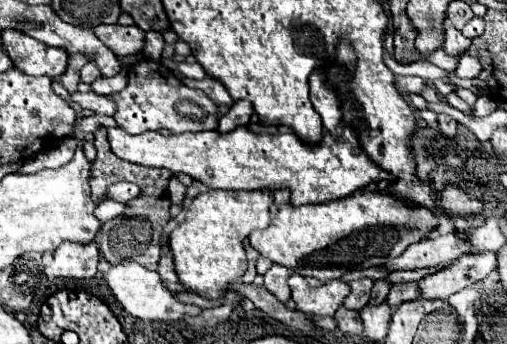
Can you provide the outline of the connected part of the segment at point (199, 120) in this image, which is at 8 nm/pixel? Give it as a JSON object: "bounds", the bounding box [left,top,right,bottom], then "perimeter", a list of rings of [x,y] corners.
{"bounds":[106,59,218,135],"perimeter":[[[140,59],[130,65],[126,89],[106,97],[116,105],[116,123],[132,135],[160,129],[168,129],[170,133],[178,135],[184,131],[208,131],[216,129],[218,125],[218,107],[206,97],[206,93],[186,87],[170,69],[152,59]]]}

